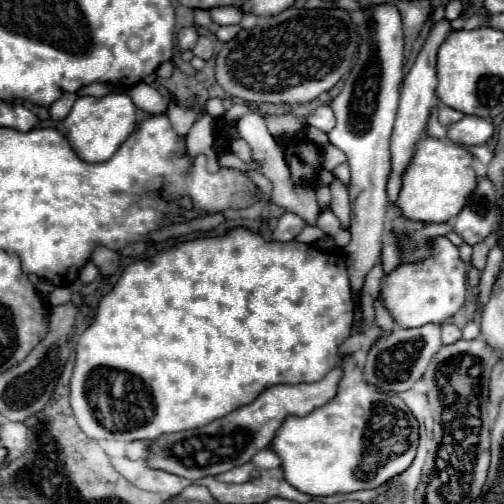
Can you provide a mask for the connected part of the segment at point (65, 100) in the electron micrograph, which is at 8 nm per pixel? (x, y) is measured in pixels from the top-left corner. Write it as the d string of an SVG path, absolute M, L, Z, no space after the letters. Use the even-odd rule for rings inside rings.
M65 93L61 99L57 99L57 101L51 105L51 109L49 109L51 119L55 119L55 121L65 119L65 117L69 115L69 109L73 107L75 101L77 101L77 93Z

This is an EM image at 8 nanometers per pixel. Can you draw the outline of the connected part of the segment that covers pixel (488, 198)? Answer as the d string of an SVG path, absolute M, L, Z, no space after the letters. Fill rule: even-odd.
M481 177L473 193L467 197L465 207L457 215L453 229L463 237L465 243L475 245L491 233L495 223L497 223L497 193L493 189L493 183L487 177Z

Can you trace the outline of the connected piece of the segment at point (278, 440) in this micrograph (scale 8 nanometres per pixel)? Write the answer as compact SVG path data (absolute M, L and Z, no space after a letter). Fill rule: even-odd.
M351 357L343 359L341 367L345 371L345 377L339 383L335 399L311 411L307 417L287 417L271 443L271 449L283 461L281 467L285 479L299 491L309 493L313 497L375 489L409 469L419 445L419 423L411 409L397 395L377 393L367 383L359 381L359 373Z

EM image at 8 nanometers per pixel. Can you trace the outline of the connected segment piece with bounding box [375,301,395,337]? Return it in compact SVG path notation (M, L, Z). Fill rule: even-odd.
M375 301L375 321L377 321L377 327L381 329L383 337L389 335L393 331L393 327L395 327L393 317L385 311L385 307L381 307L381 301Z

